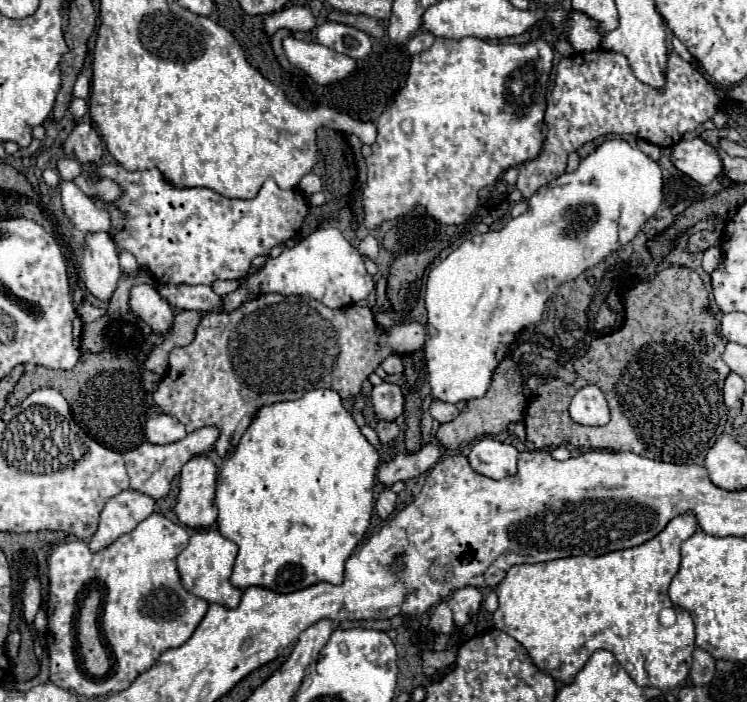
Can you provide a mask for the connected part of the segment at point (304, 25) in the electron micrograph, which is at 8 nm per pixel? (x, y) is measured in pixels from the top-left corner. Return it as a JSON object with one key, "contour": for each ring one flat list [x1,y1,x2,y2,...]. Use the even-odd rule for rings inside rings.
{"contour":[[290,6,286,10,266,16,266,20,264,20,264,32,268,36,274,36,276,30,280,30,280,28,308,32,314,26,316,26,316,18,312,16,312,12,306,6]]}

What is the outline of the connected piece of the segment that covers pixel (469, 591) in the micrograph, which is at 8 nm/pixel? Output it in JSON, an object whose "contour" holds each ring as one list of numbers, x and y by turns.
{"contour":[[466,586,466,588,460,588,460,590,452,592,448,604,450,604,452,612,454,612,454,624,458,628,468,624,470,618,480,608,480,602,482,602,482,594,474,586]]}

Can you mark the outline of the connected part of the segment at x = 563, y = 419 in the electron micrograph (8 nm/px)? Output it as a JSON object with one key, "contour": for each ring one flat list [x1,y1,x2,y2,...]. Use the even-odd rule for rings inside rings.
{"contour":[[670,266,660,270,654,280,630,288,624,304,624,326,590,344,588,352,574,362,578,378,572,384,538,374,526,380,530,390,530,404,524,418,526,448,550,450,570,444,576,448,634,452,652,460,702,466,708,450,726,426,728,408,722,398,722,386,730,374,730,368,722,362,722,350,710,350,720,342,716,332,720,322,714,318,708,292,694,270],[588,384,598,386,606,394,612,414,608,426,592,428,570,420,570,400,576,390]]}

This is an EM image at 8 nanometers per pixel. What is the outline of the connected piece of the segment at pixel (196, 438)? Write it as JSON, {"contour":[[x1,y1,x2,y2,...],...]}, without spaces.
{"contour":[[200,428,200,430,194,430,192,434,188,434,184,440,178,440,178,442,172,442,172,444,164,444,164,446,156,446,156,444,150,444,150,442,144,442,142,446,130,450,124,454,124,462,126,462,126,470,128,470,128,476,130,476,130,488,140,492,140,494,146,494,154,500,162,500,168,496,170,492,170,482,174,480,174,476,180,474,182,466,196,454,204,454,212,448,212,444,216,442,216,436,220,436,216,432,216,428]]}

